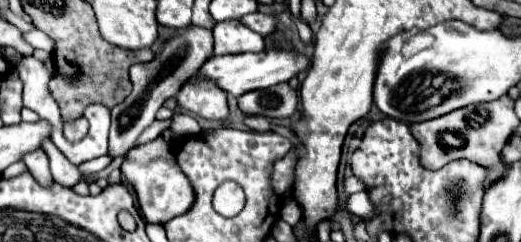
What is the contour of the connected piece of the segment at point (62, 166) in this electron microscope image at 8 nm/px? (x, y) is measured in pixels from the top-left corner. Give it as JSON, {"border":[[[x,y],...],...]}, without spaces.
{"border":[[[45,142],[45,144],[43,144],[43,150],[45,150],[47,156],[49,156],[51,174],[53,174],[55,182],[59,182],[61,186],[73,186],[73,184],[77,184],[77,182],[83,178],[83,176],[79,174],[77,166],[71,164],[53,142]]]}

